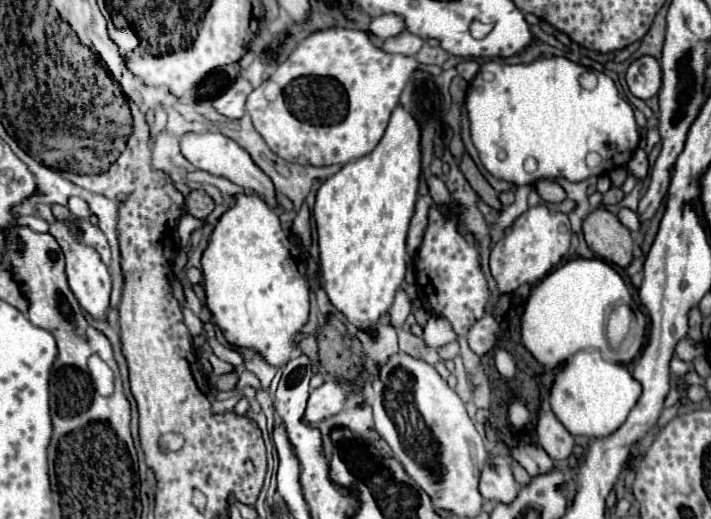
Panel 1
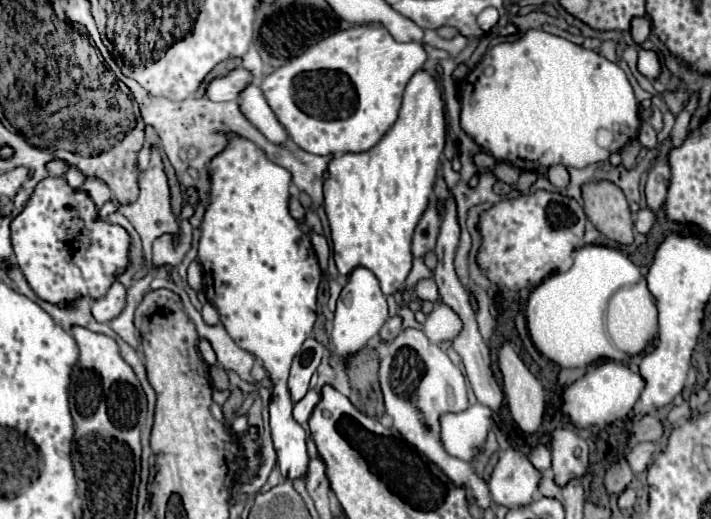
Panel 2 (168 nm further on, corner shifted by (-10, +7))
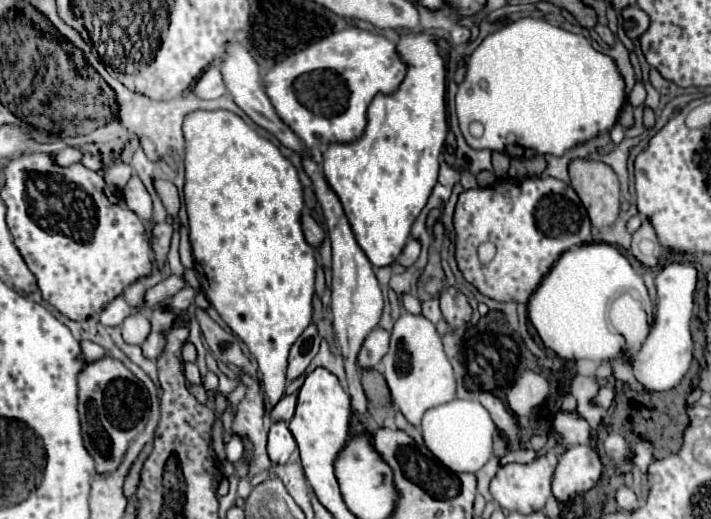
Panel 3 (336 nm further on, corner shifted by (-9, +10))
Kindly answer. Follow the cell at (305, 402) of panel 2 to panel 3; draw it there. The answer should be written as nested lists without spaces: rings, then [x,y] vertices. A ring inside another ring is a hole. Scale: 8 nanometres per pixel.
[[[297,394],[283,396],[281,402],[271,410],[271,420],[285,420],[285,422],[291,422],[291,416],[295,414],[295,404],[297,404]]]

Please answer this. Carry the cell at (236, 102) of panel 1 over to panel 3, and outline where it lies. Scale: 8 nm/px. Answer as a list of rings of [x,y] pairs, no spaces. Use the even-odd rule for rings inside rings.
[[[211,66],[203,72],[203,76],[197,80],[193,92],[203,98],[203,100],[213,100],[213,98],[221,98],[227,90],[225,90],[225,84],[223,84],[223,78],[221,78],[221,72],[217,66]]]

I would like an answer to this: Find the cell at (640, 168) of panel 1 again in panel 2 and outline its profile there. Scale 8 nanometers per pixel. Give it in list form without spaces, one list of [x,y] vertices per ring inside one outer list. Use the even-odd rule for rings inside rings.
[[[642,121],[640,123],[640,129],[638,129],[638,139],[644,147],[648,149],[654,149],[656,147],[656,131],[654,127],[648,123],[648,121]]]

